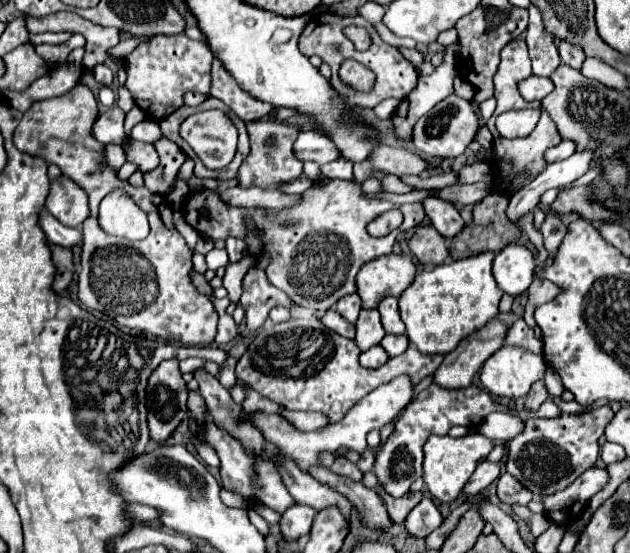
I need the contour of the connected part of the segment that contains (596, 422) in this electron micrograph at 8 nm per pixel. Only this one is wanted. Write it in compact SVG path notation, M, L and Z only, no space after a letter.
M609 405L593 413L561 413L555 419L527 419L525 429L509 441L507 473L535 495L553 495L567 489L599 457L599 439L613 419Z

